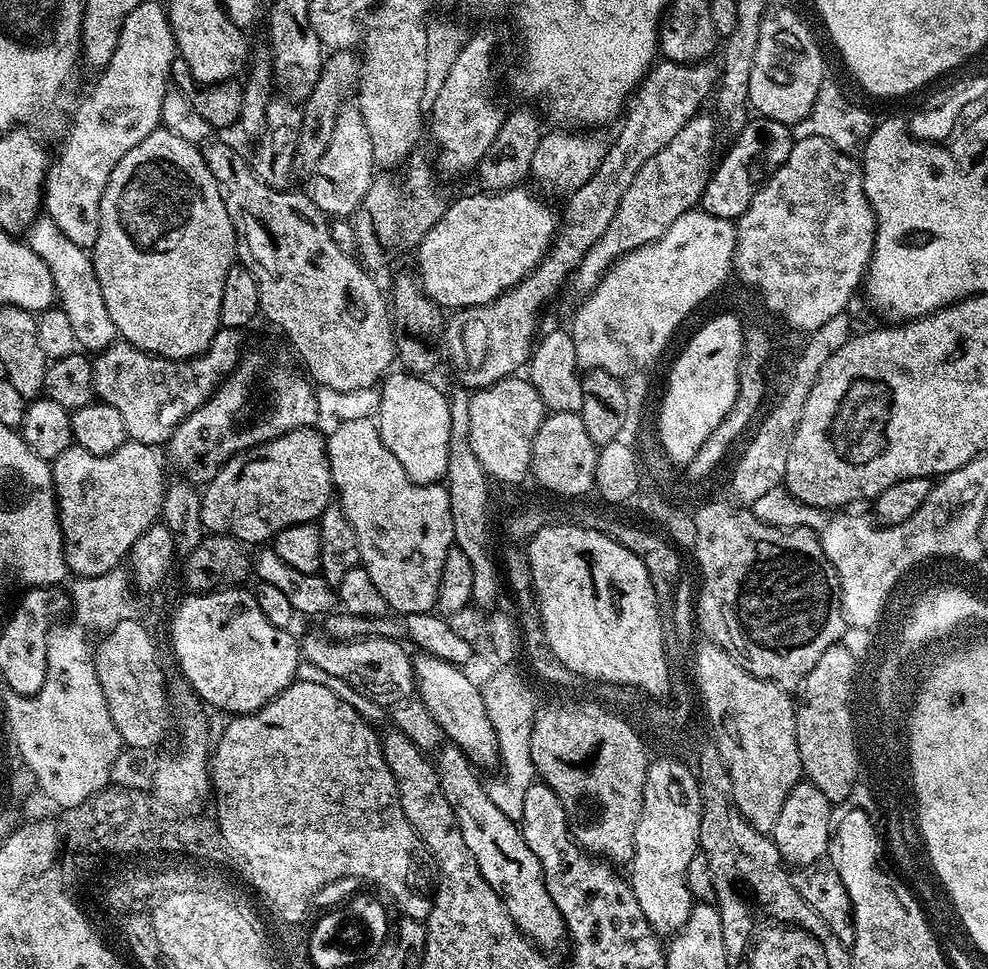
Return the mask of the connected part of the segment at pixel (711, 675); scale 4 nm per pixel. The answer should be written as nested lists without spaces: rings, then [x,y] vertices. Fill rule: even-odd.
[[[717,644],[701,645],[696,652],[696,680],[716,735],[714,745],[733,780],[733,802],[758,831],[771,833],[790,790],[802,780],[796,741],[797,705],[779,684],[742,670]]]

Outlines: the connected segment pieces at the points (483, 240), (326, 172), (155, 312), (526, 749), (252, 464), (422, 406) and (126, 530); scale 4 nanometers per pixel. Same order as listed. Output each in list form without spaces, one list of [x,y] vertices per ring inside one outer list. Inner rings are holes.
[[[527,187],[511,188],[505,192],[485,192],[477,191],[477,196],[464,196],[461,200],[454,199],[447,205],[442,218],[426,234],[425,238],[419,244],[418,251],[415,253],[416,260],[420,263],[420,272],[418,271],[418,279],[424,288],[425,296],[429,296],[434,303],[439,304],[444,310],[459,310],[462,308],[473,308],[476,304],[488,304],[491,300],[497,300],[506,290],[510,290],[523,278],[528,275],[533,268],[539,264],[543,256],[548,253],[548,249],[552,247],[552,241],[558,231],[558,216],[551,212],[538,197],[532,192],[527,192]]]
[[[357,103],[341,105],[331,127],[330,142],[314,174],[310,195],[326,216],[332,218],[351,217],[360,205],[376,173],[373,146],[366,122],[363,121]]]
[[[163,130],[151,132],[134,150],[126,150],[122,154],[122,162],[114,166],[114,174],[110,174],[110,182],[106,182],[106,190],[100,203],[100,225],[98,238],[91,245],[92,265],[98,274],[98,286],[102,286],[102,298],[106,298],[106,310],[110,310],[110,318],[114,318],[119,339],[125,344],[132,344],[138,350],[148,352],[152,356],[164,356],[167,360],[190,360],[203,357],[212,345],[212,339],[220,329],[220,307],[222,306],[222,286],[226,282],[226,274],[232,268],[236,255],[236,231],[232,225],[230,214],[224,205],[218,182],[205,163],[203,151],[197,145],[186,142],[186,138],[178,138],[178,134],[170,134]]]
[[[504,666],[501,672],[496,672],[488,680],[488,685],[483,685],[482,691],[486,710],[490,714],[490,722],[494,726],[494,734],[498,738],[500,747],[499,767],[504,767],[504,773],[487,781],[488,797],[511,820],[520,821],[522,818],[522,802],[526,798],[526,790],[534,782],[536,767],[532,764],[530,754],[530,734],[532,724],[536,720],[538,705],[528,689],[528,684],[516,672],[511,672],[511,667]]]
[[[315,427],[299,428],[230,457],[220,467],[220,473],[203,489],[202,522],[205,529],[209,533],[233,536],[235,540],[252,545],[259,540],[271,541],[279,532],[295,524],[319,521],[320,515],[333,503],[334,489],[326,436],[316,431]]]
[[[403,370],[385,375],[378,388],[380,409],[374,413],[382,442],[386,442],[386,450],[390,450],[390,454],[402,462],[402,470],[406,470],[408,477],[416,484],[441,483],[446,474],[446,462],[450,458],[448,398],[430,381]]]
[[[129,440],[118,446],[114,454],[99,456],[79,446],[68,448],[51,461],[52,481],[56,487],[56,511],[60,513],[60,529],[64,539],[64,561],[74,577],[97,576],[121,567],[134,542],[161,519],[160,507],[164,501],[166,479],[162,474],[160,456],[151,444]]]

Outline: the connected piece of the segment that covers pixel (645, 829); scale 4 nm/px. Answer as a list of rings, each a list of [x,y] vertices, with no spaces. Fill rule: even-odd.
[[[656,760],[648,765],[642,814],[636,827],[630,883],[646,922],[661,938],[671,937],[690,916],[694,899],[687,886],[690,862],[700,852],[703,798],[697,773],[680,760]]]

